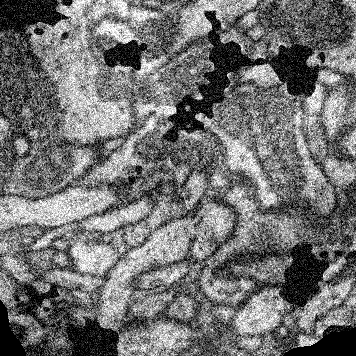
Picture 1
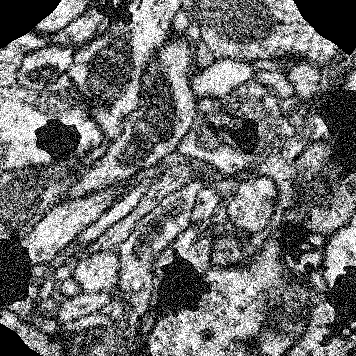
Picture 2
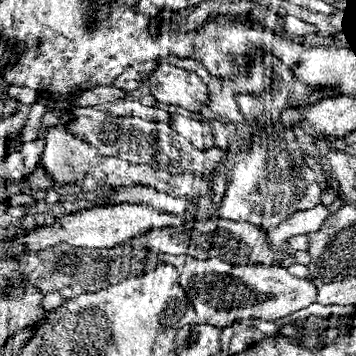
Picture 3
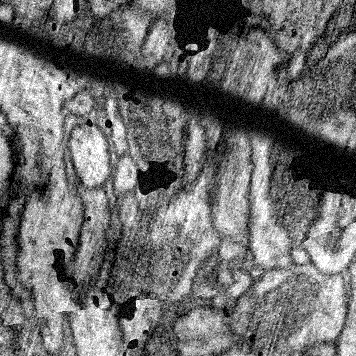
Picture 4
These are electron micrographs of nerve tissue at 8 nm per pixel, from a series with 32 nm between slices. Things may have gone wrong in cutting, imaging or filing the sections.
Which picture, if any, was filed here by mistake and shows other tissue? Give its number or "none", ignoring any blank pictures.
none

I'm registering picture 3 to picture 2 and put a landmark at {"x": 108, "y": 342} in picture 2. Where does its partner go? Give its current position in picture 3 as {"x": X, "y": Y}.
{"x": 17, "y": 110}

